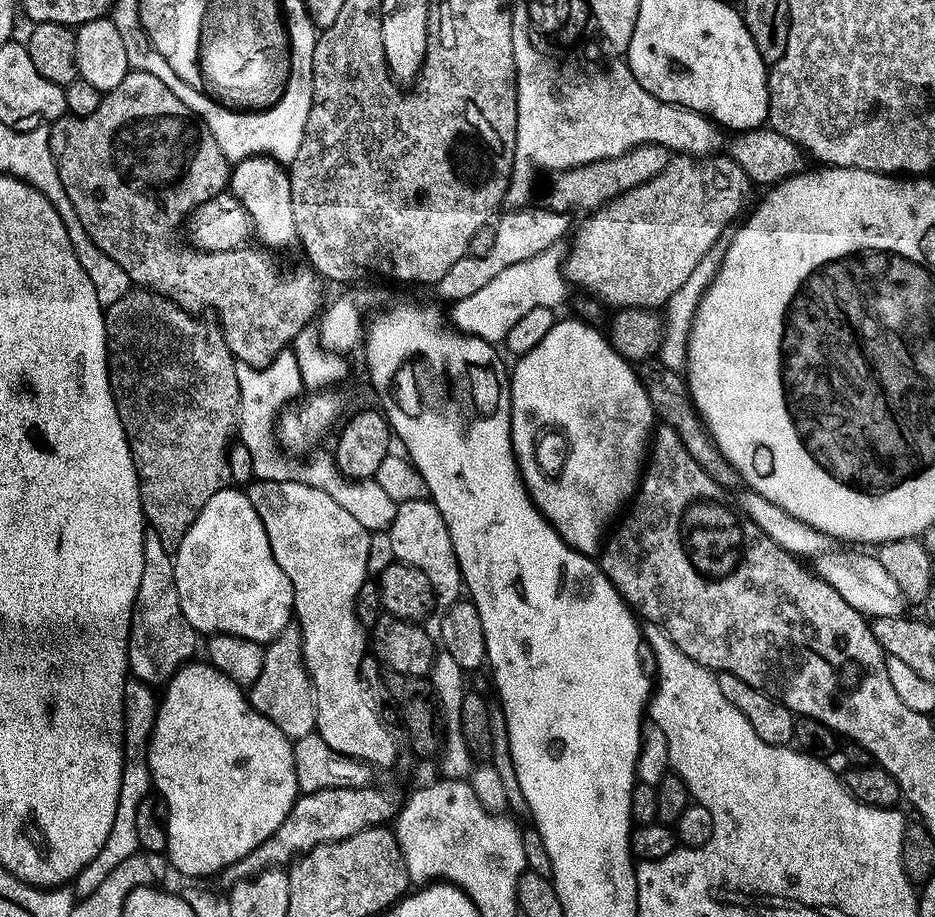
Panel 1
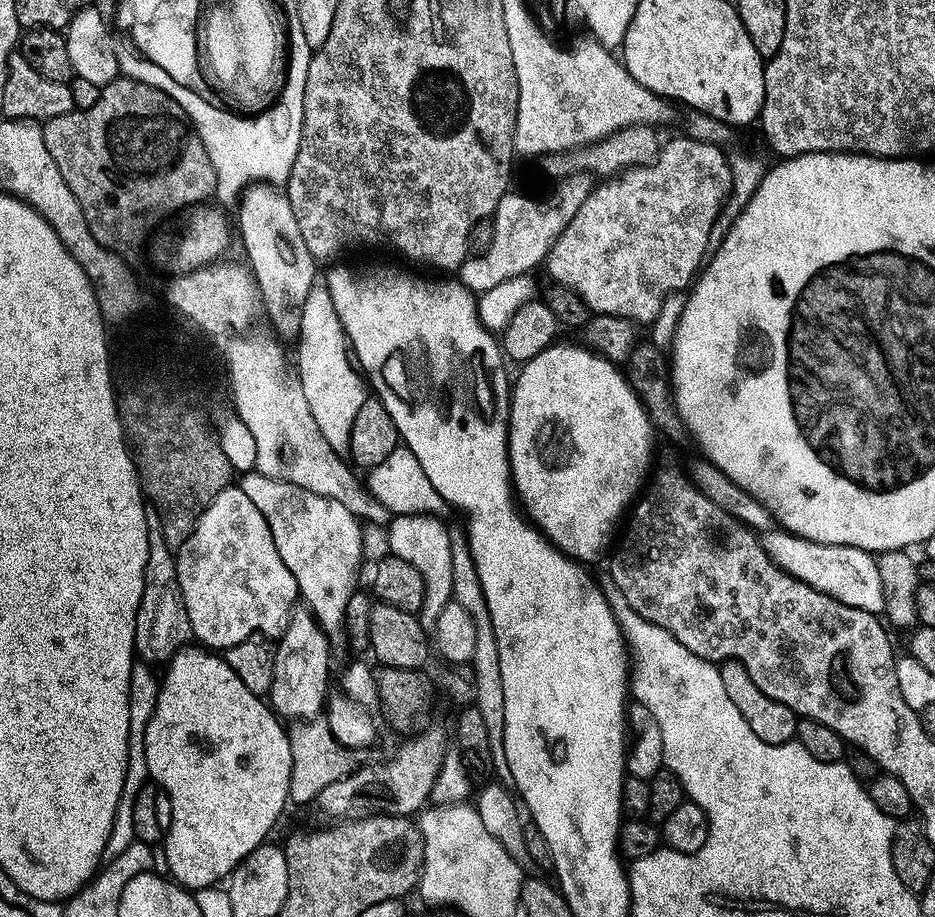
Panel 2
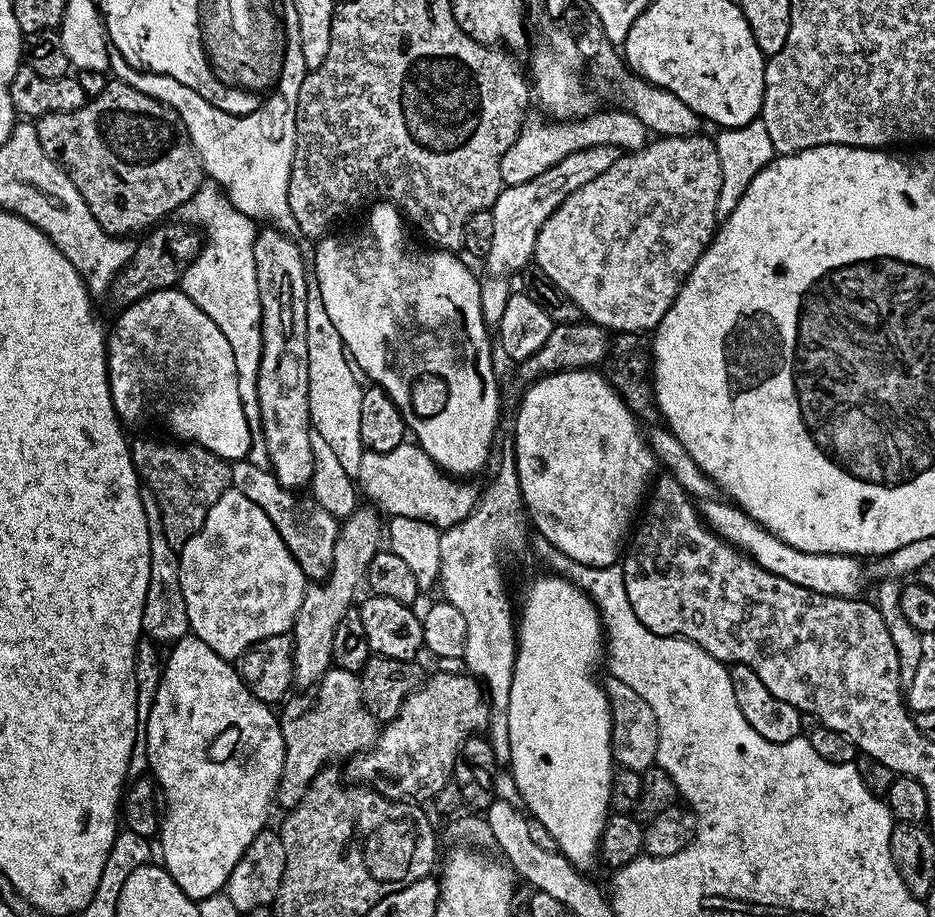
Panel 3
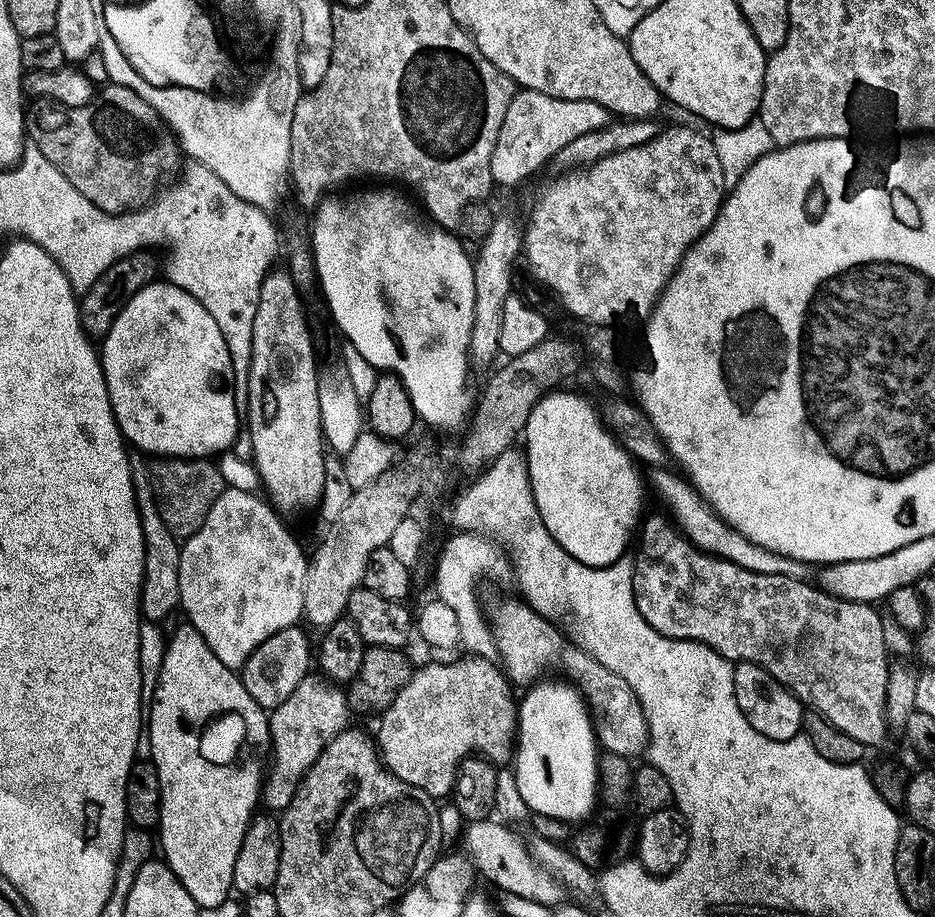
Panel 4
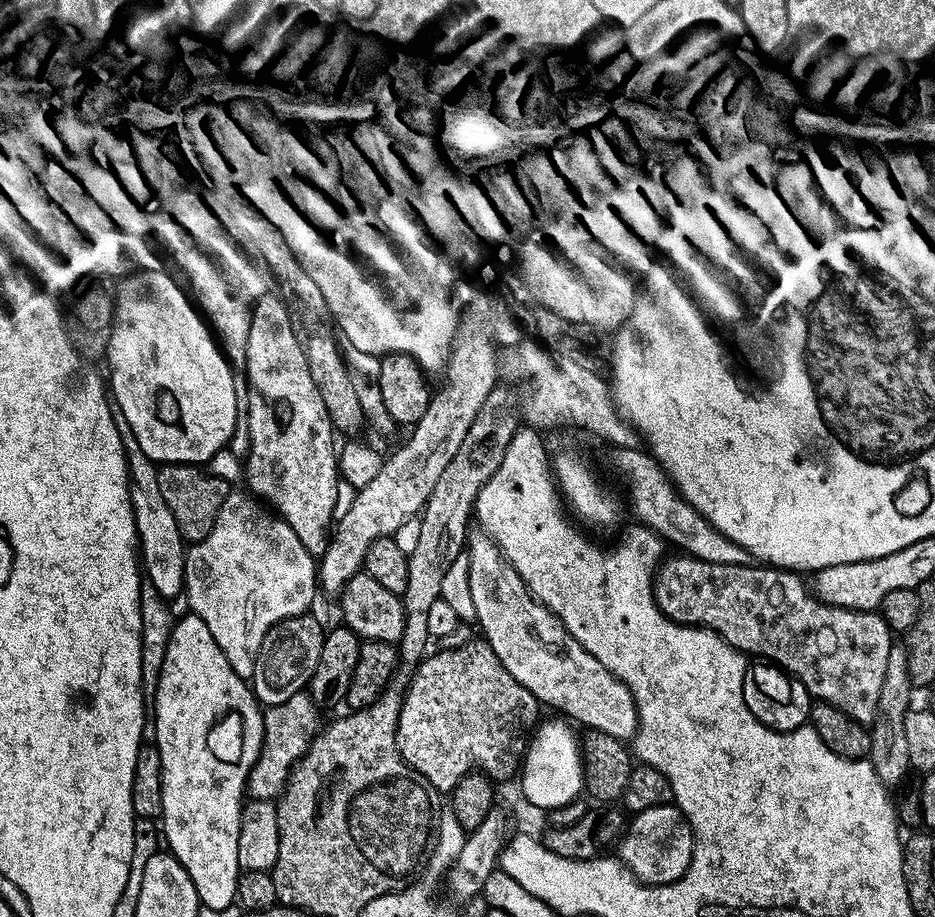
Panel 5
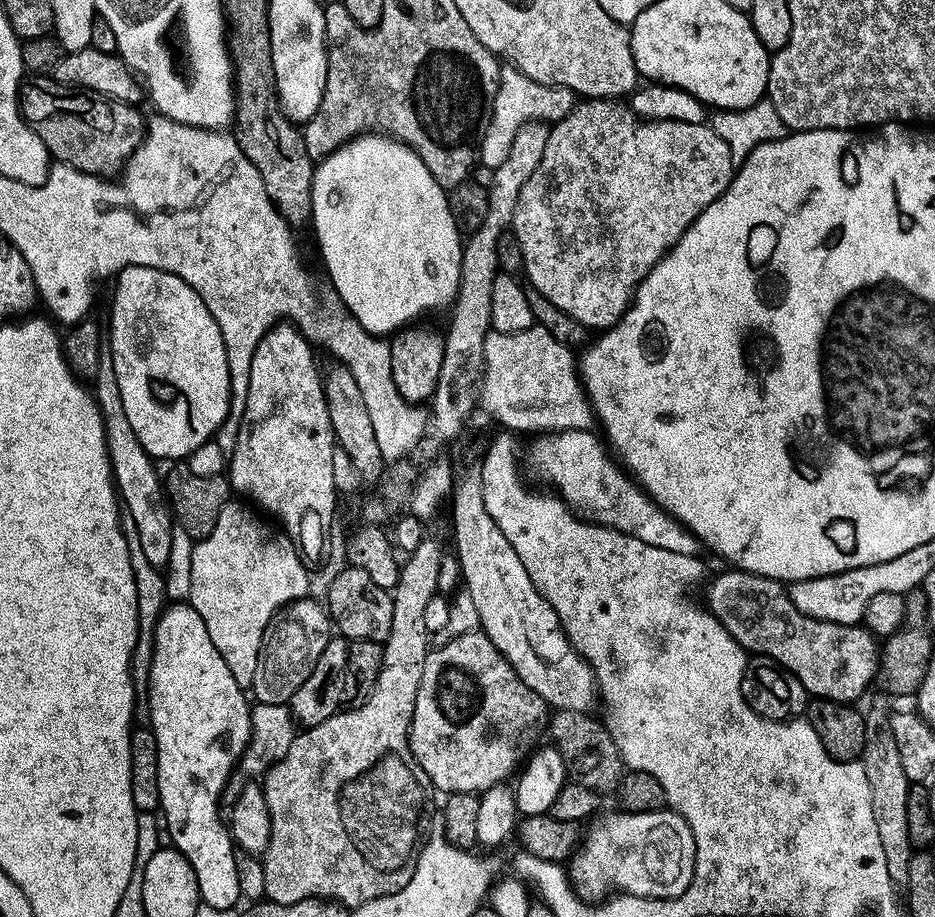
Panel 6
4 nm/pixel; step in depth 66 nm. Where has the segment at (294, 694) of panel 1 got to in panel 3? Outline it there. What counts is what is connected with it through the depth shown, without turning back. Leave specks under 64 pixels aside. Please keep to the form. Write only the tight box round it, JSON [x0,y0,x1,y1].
[292,506,382,690]

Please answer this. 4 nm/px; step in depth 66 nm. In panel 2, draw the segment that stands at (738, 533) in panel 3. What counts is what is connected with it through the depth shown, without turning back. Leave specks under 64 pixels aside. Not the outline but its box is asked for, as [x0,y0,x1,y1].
[759,526,884,614]

